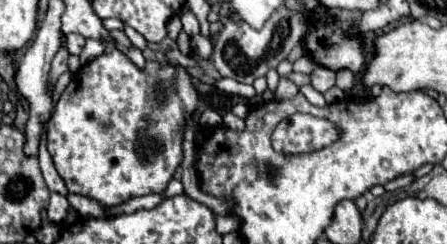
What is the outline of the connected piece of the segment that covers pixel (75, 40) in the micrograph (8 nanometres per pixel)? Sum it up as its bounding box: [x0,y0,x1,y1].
[67,33,85,55]

